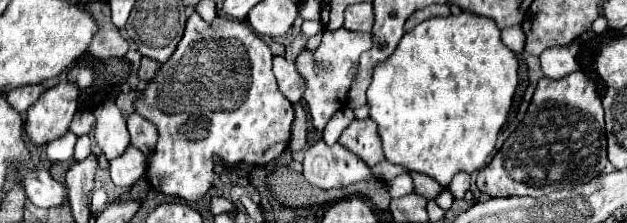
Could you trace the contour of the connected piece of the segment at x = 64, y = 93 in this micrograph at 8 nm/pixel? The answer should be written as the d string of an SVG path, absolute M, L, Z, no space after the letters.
M67 80L45 90L27 110L25 134L37 146L47 146L69 130L77 112L79 88Z

